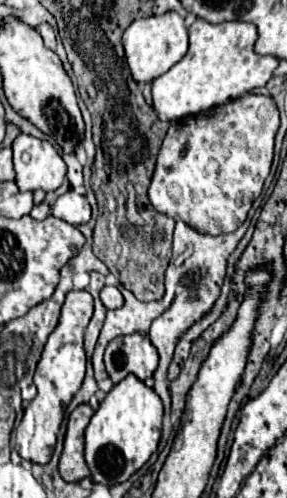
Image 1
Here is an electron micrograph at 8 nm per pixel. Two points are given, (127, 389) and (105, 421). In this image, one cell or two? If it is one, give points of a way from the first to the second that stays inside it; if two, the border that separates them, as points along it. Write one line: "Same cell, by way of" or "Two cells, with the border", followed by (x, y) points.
Same cell, by way of (102, 419)

